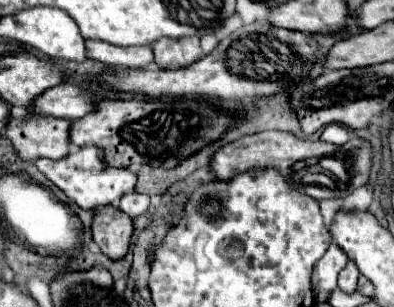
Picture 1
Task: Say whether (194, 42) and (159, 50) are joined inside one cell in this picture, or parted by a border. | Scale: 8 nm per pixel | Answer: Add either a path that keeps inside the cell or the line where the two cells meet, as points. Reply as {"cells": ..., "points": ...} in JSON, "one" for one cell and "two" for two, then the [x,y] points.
{"cells":"one","points":[[184,62]]}

